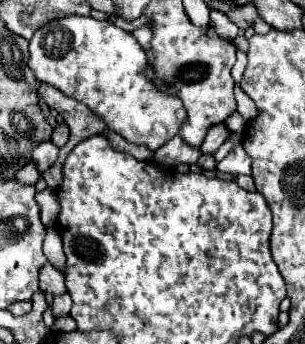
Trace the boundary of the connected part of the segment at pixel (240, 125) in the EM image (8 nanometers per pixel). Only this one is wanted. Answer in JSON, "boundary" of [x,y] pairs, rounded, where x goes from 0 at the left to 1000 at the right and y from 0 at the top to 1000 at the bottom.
{"boundary":[[[767,326],[761,337],[748,337],[734,360],[741,360],[761,384],[780,384],[780,390],[793,390],[793,384],[800,384],[800,372],[807,372],[807,349],[800,349],[780,326]]]}

